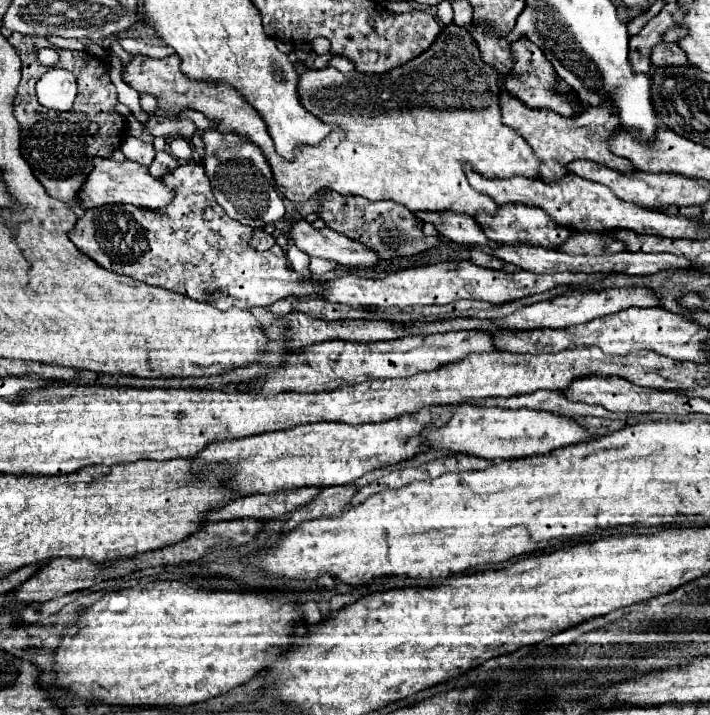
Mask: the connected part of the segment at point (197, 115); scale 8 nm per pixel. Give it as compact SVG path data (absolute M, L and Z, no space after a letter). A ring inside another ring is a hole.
M182 110L180 116L188 116L190 120L194 120L198 130L208 130L210 126L216 126L216 122L210 122L202 112L196 112L196 110Z

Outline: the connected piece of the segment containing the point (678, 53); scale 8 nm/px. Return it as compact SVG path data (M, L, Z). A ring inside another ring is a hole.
M660 42L658 46L654 46L652 62L656 66L692 66L686 54L682 54L682 48L670 42Z

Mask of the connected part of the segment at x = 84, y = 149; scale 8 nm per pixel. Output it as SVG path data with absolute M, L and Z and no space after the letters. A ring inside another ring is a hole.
M34 38L32 48L24 50L18 48L18 56L22 60L22 80L16 92L14 100L14 118L20 124L20 152L24 160L30 164L34 176L38 182L46 188L46 192L62 200L64 204L72 204L78 200L78 194L94 168L94 158L96 156L112 156L114 150L118 150L118 144L122 144L122 138L128 134L126 118L118 114L114 108L118 104L116 98L116 88L110 80L110 68L106 62L100 58L88 54L88 52L76 52L76 50L64 50L60 48L60 68L66 68L76 74L78 78L78 96L74 102L74 108L68 112L58 112L58 110L48 110L36 100L36 76L42 76L42 72L36 72L34 68L42 68L36 60L36 52L44 46L52 46L46 38ZM98 124L100 130L90 136L88 126Z

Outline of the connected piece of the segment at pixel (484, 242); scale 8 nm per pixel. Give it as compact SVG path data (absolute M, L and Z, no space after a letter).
M416 214L422 222L430 222L442 236L458 242L458 244L474 244L474 246L492 246L492 242L482 234L482 228L474 222L474 218L466 214Z

